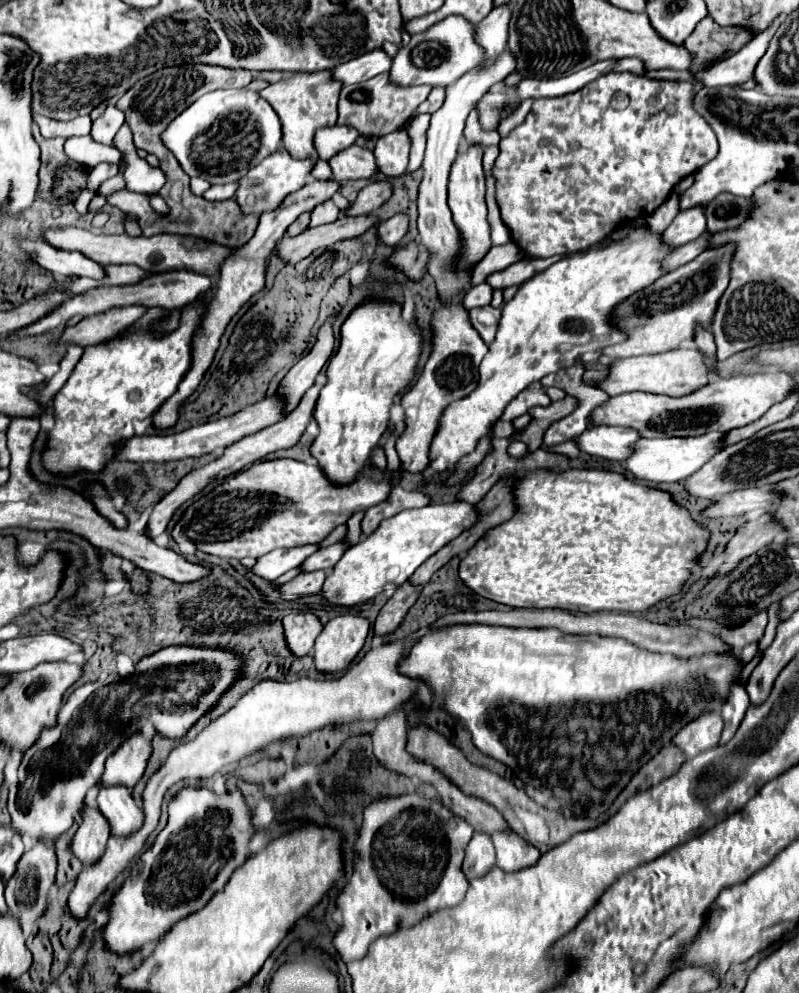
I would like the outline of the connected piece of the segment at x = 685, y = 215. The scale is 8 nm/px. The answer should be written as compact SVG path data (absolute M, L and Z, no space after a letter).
M689 208L679 212L669 228L663 232L663 244L671 244L671 248L683 246L705 232L705 214L703 208Z

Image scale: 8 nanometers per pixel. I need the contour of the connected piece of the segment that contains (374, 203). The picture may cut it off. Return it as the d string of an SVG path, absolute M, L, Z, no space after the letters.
M383 180L383 182L371 182L371 184L367 184L367 186L359 192L357 200L345 210L345 216L371 214L371 212L375 212L385 200L389 200L389 196L391 196L391 186L389 186L387 180Z

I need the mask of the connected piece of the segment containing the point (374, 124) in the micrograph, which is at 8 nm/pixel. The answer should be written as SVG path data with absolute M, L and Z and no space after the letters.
M383 72L367 82L359 82L353 86L345 86L339 96L339 124L353 126L363 136L385 136L399 128L405 128L409 120L415 116L417 106L429 96L431 86L413 86L399 88L389 82L389 74Z

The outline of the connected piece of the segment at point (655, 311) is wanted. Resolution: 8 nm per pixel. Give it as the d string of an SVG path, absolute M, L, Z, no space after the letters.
M731 246L705 250L689 264L661 276L659 280L655 280L655 284L643 288L643 292L635 292L635 296L623 300L623 304L615 308L615 324L619 324L623 332L627 332L627 340L617 346L603 348L601 356L619 360L629 356L675 350L679 348L681 342L693 338L695 324L707 328L713 320L717 300L721 298L721 294L729 284L731 258L733 258Z

